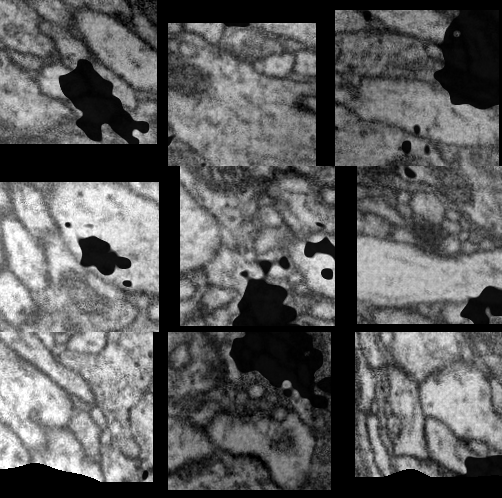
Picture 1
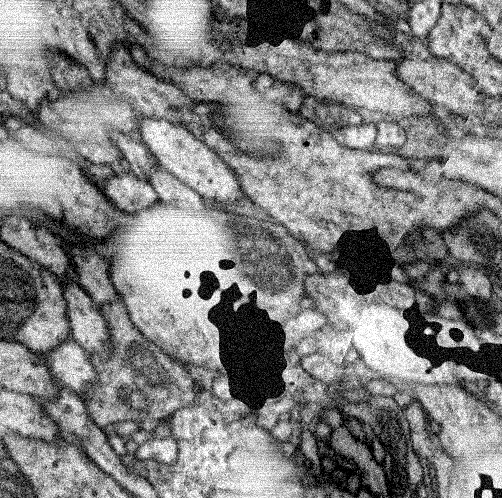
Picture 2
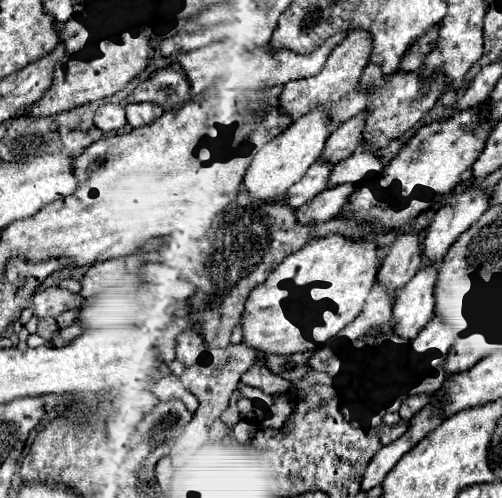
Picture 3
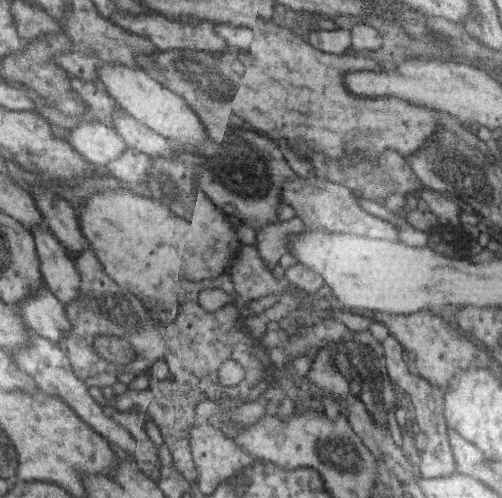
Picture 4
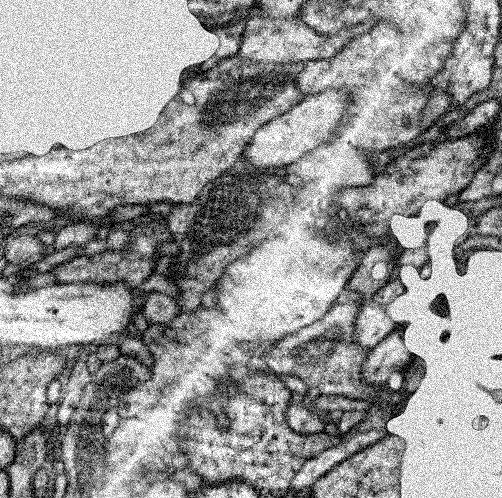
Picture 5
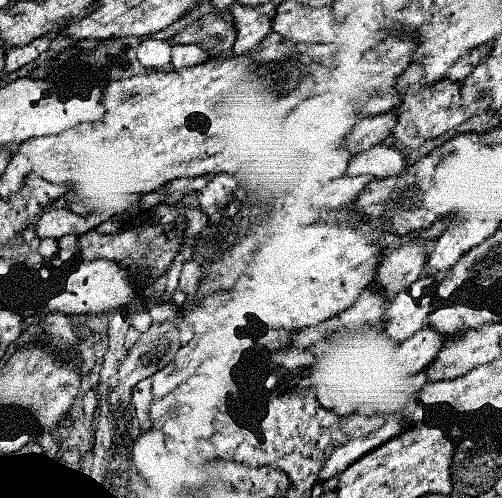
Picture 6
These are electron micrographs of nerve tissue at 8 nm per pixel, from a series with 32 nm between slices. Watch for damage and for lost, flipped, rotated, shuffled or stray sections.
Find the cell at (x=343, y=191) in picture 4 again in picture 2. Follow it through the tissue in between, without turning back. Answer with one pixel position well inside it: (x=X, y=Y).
(x=348, y=303)

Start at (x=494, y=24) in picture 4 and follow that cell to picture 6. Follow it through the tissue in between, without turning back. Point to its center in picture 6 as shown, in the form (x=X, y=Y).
(x=16, y=57)

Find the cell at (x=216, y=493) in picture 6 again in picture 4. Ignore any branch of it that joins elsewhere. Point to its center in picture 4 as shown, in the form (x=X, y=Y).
(x=216, y=458)

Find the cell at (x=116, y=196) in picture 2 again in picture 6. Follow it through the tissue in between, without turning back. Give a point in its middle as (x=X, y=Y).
(x=381, y=161)

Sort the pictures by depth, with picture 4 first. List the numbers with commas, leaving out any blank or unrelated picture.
4, 2, 1, 5, 3, 6

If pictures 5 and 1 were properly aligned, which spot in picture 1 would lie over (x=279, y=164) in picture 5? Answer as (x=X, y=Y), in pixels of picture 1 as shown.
(x=147, y=94)

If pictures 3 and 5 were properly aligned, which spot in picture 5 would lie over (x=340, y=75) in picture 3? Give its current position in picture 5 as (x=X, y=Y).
(x=356, y=67)

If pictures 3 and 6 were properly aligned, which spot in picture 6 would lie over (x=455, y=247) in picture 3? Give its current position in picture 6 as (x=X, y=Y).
(x=464, y=257)

